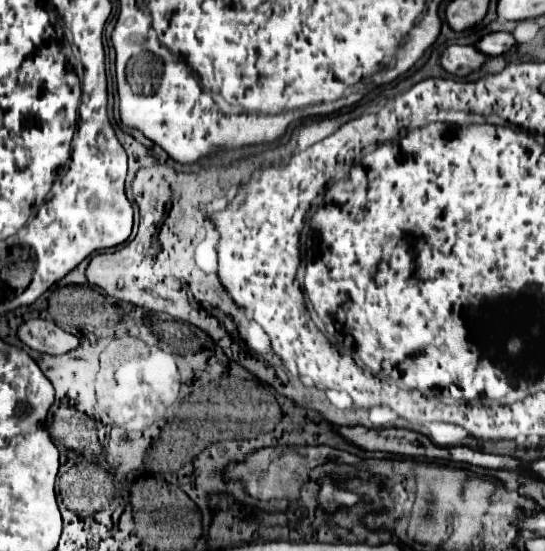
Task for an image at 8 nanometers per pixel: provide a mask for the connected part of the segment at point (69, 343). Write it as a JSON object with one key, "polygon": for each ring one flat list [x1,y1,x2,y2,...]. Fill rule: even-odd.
{"polygon":[[31,319,23,323,19,327,19,339,31,349,49,355,63,355,79,347,79,339,75,335,63,331,53,321,45,319]]}

